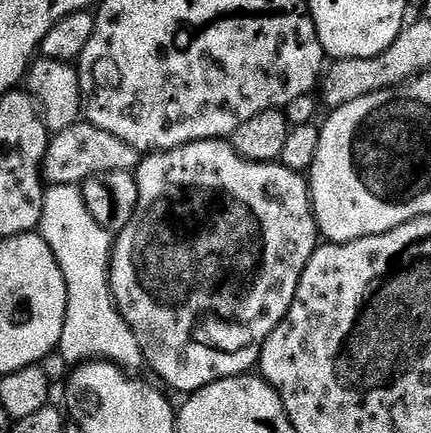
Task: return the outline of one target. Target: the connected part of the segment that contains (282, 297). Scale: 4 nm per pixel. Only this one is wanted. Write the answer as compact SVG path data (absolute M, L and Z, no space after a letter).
M204 139L170 151L146 154L137 164L135 174L139 189L137 213L116 236L109 266L109 284L121 315L137 334L141 351L145 354L145 363L153 366L154 373L162 379L160 382L166 388L174 387L177 391L185 391L184 393L198 391L220 379L252 372L260 364L261 350L267 337L271 337L271 333L291 309L299 289L299 281L303 277L303 269L307 269L307 261L311 261L319 246L317 218L313 214L313 197L309 192L306 176L300 171L287 169L280 161L256 163L245 159L235 150L232 142L225 139Z

